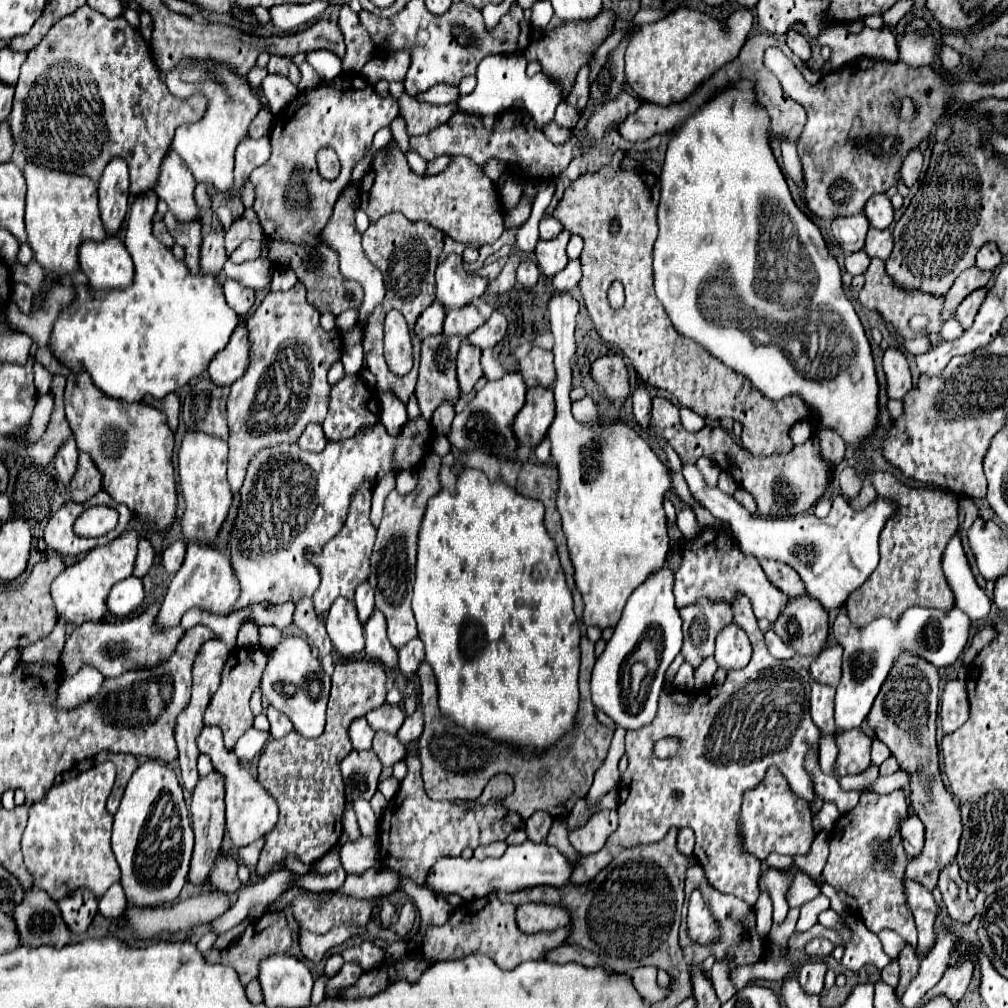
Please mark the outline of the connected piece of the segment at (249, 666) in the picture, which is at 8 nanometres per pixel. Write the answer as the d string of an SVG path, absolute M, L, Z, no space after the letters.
M238 647L230 659L226 661L226 667L222 669L222 679L220 679L220 687L218 691L212 695L210 705L204 713L204 725L216 725L222 729L224 733L224 745L226 749L232 749L236 745L236 741L252 727L254 715L250 711L250 695L256 689L256 685L260 683L262 671L266 667L266 653L260 647Z

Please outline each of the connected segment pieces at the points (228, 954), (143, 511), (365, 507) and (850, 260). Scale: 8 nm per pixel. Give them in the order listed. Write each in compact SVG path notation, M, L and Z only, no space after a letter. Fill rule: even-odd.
M278 911L276 915L270 915L266 917L268 925L260 931L254 931L252 933L252 927L248 927L240 939L236 943L232 943L230 947L226 947L224 951L216 951L212 949L208 955L206 955L206 961L208 963L222 963L222 965L230 965L236 969L236 973L240 975L240 981L242 985L248 985L252 979L258 977L258 963L262 963L262 959L268 959L270 955L278 955L278 953L286 953L292 945L292 931L288 927L288 921L284 917L284 911Z
M86 371L68 377L64 405L78 449L90 453L102 471L104 491L108 491L116 503L128 505L136 517L152 527L170 527L176 511L176 479L172 467L174 435L166 425L166 415L142 401L126 403L106 397ZM110 443L120 447L106 447Z
M364 483L360 485L360 489L354 493L352 505L350 505L350 513L348 519L344 523L344 527L340 529L340 533L330 539L324 545L322 555L314 557L314 565L320 569L322 573L322 583L314 593L314 607L318 615L328 613L328 609L332 607L336 597L346 597L346 599L354 599L354 591L356 587L368 579L370 573L370 553L372 553L372 545L374 545L374 537L376 537L376 529L370 523L370 495L372 495L372 485Z
M858 251L858 253L854 253L854 255L846 255L846 259L844 259L846 271L848 271L850 275L860 275L860 273L864 273L866 267L868 267L868 263L870 263L870 257L868 257L864 251Z

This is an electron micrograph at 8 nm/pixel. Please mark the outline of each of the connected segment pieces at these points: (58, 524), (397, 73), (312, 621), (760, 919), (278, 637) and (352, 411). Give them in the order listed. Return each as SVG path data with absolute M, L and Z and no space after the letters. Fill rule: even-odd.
M66 503L62 509L58 509L52 519L48 521L46 529L44 529L44 541L48 543L48 547L52 547L56 553L60 555L80 555L80 553L86 553L90 551L92 547L96 545L102 545L102 543L108 543L116 537L120 537L126 527L128 527L128 519L122 519L118 523L118 527L108 533L106 537L98 537L98 539L86 539L86 537L78 537L74 531L72 531L72 525L76 521L76 517L86 509L86 503Z
M398 51L394 55L390 55L388 59L370 59L364 69L362 75L370 81L376 83L378 79L386 79L388 83L394 81L404 81L406 71L410 65L410 55L408 51Z
M304 597L304 599L296 601L294 625L308 637L308 641L314 645L314 649L316 649L316 653L318 653L320 659L332 653L332 643L330 643L330 639L326 635L326 627L316 617L310 597Z
M762 893L754 905L754 911L756 911L756 933L760 937L768 937L770 933L770 927L772 927L772 911L770 909L770 899L766 893Z
M268 625L268 627L262 627L260 629L260 645L262 647L274 647L282 641L282 629L274 627L274 625Z
M344 377L332 385L330 409L322 423L324 435L330 441L352 437L362 425L378 421L378 401L374 391L360 377Z

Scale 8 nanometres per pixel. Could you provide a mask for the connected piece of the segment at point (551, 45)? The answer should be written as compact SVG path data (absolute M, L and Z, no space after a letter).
M602 11L598 17L594 17L590 21L560 25L554 31L550 31L548 35L544 35L540 41L530 43L528 49L524 51L524 55L528 61L538 61L542 65L542 73L550 75L550 79L554 79L558 83L558 87L562 87L562 101L566 101L570 89L574 87L580 67L590 63L594 51L604 43L604 39L612 31L614 21L616 21L614 11Z

